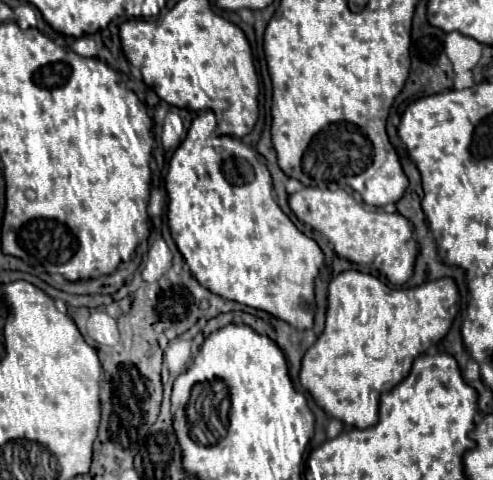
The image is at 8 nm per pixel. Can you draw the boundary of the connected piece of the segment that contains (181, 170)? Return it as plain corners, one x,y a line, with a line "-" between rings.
205,111
203,115
193,119
185,139
169,161
165,189
169,197
167,223
171,237
175,239
177,249
181,251
199,285
207,287
211,293
223,299
261,309
295,329
313,327
313,281
323,263
323,253
319,245
313,239
305,237
273,201
271,175
267,167
257,159
257,151
233,137
215,133
213,111

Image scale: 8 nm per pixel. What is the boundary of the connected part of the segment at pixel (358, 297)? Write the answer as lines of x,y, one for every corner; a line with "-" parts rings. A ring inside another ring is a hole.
343,271
329,283
325,329
303,355
299,369
299,383
303,385
303,389
309,391
313,401
329,417
339,419
343,425
347,427
355,425
357,429
367,429
375,425
379,395
383,391
393,389
399,381
403,381
411,369
411,363
447,335
449,325
457,315
457,303
459,303
459,291
453,279
429,281
415,289
391,289
373,275
359,271

